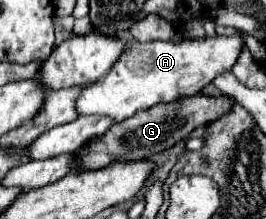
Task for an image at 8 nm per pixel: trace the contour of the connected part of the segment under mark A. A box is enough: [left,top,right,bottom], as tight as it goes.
[77,36,243,122]

